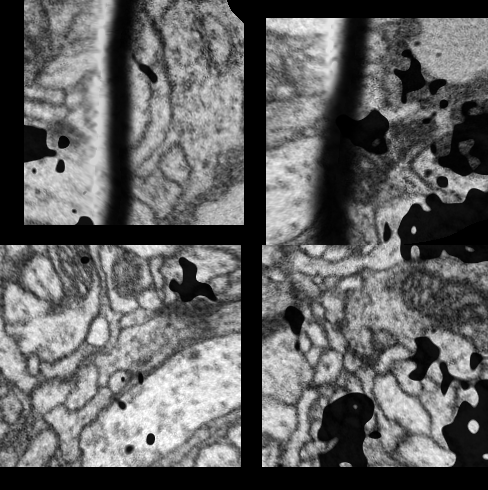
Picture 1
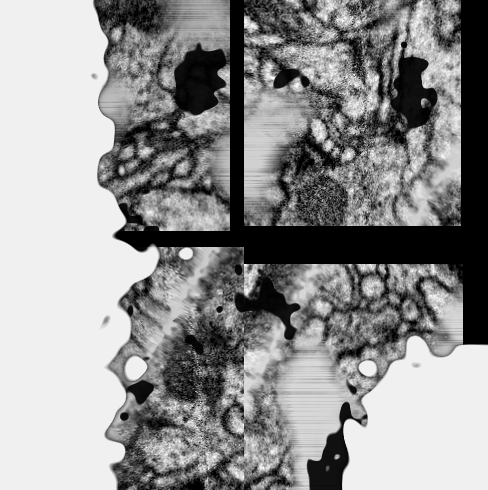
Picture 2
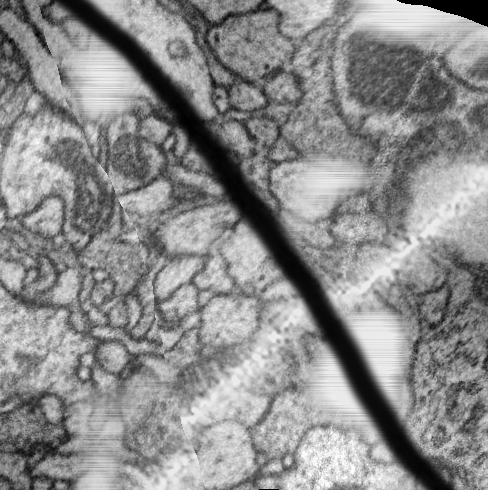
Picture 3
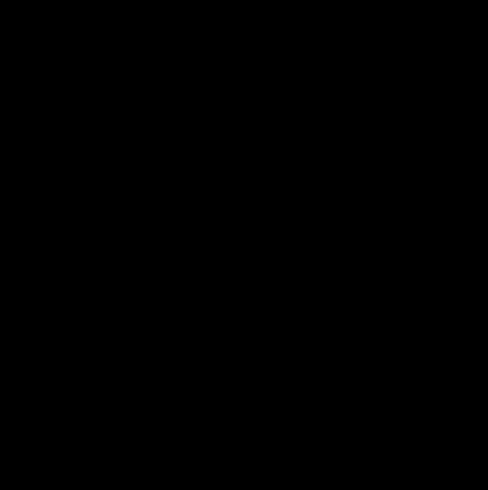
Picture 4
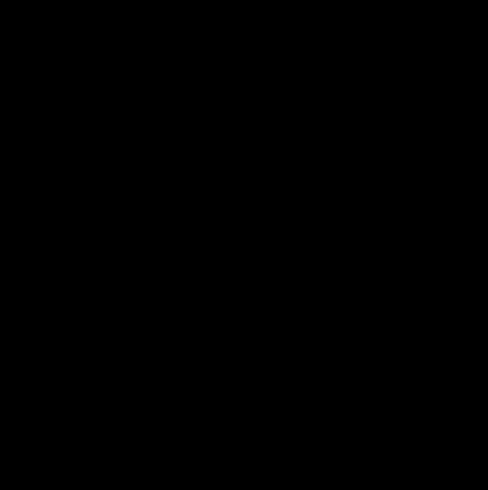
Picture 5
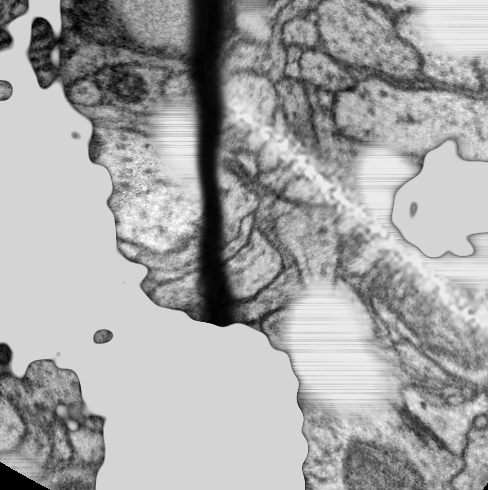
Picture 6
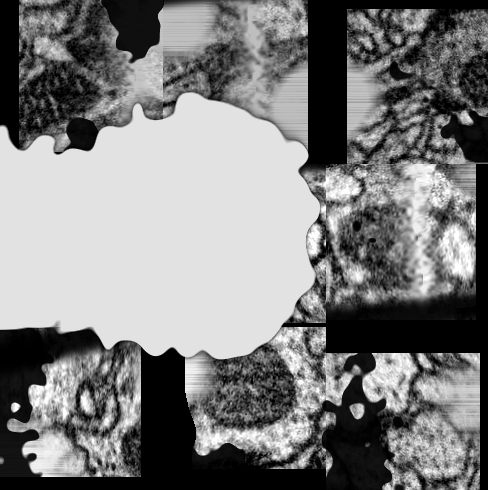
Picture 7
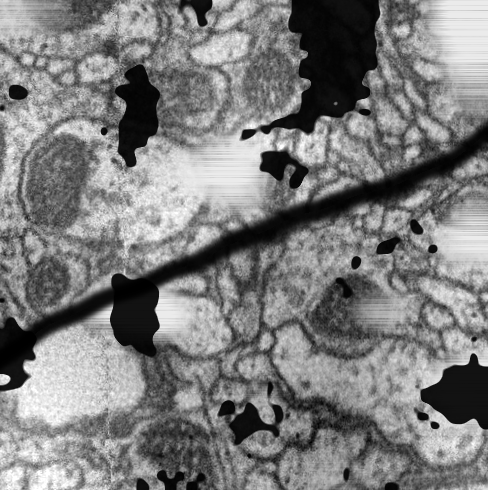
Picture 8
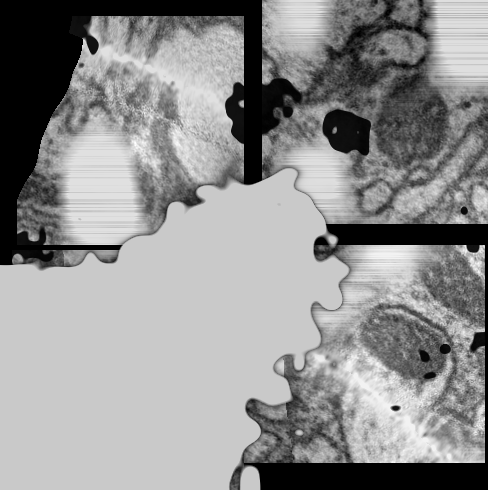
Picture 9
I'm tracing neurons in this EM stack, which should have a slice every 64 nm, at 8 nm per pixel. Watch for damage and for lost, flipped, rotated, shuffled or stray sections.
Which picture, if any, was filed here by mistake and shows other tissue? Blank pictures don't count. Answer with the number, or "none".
2

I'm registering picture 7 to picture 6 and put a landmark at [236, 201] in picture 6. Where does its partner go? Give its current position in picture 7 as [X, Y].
[319, 183]

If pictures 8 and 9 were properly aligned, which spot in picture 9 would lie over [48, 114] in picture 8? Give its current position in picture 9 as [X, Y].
[471, 358]

